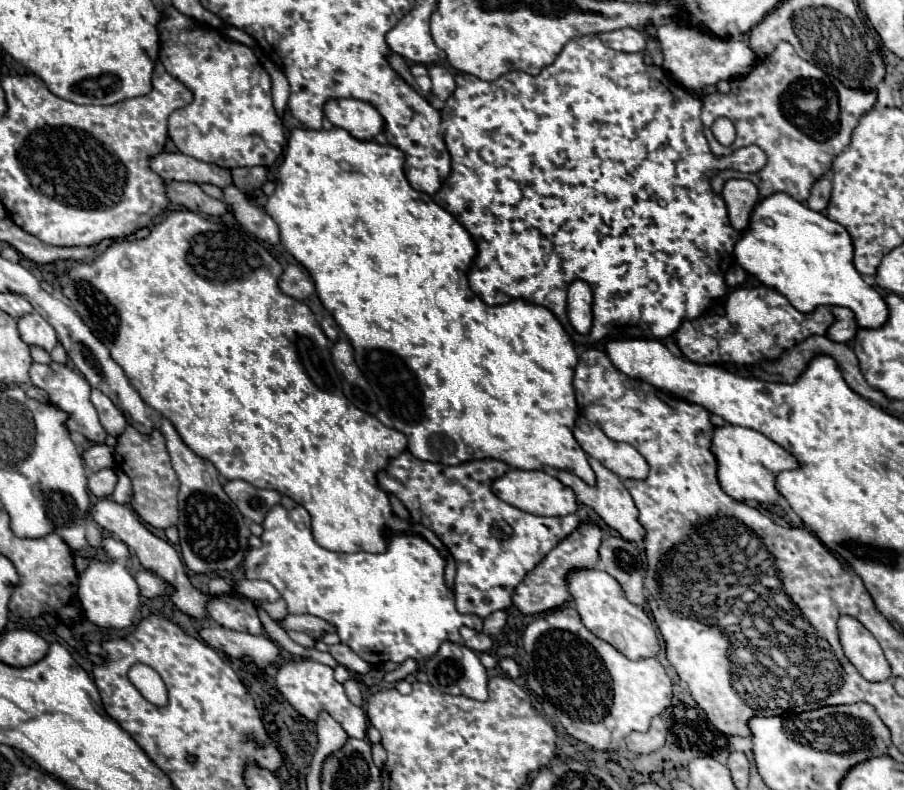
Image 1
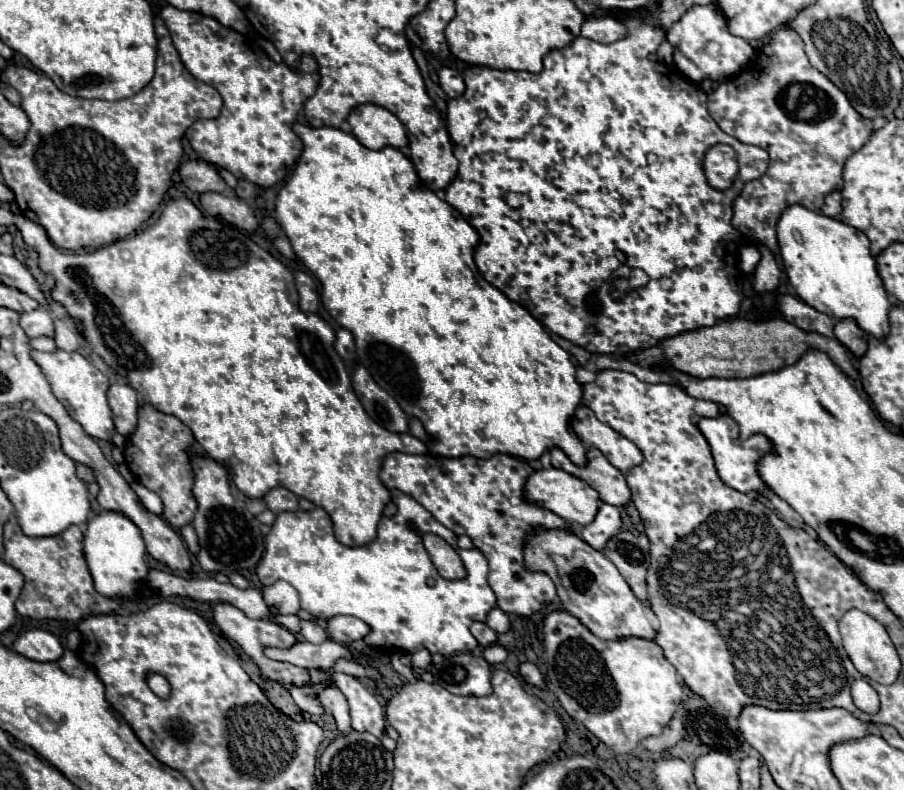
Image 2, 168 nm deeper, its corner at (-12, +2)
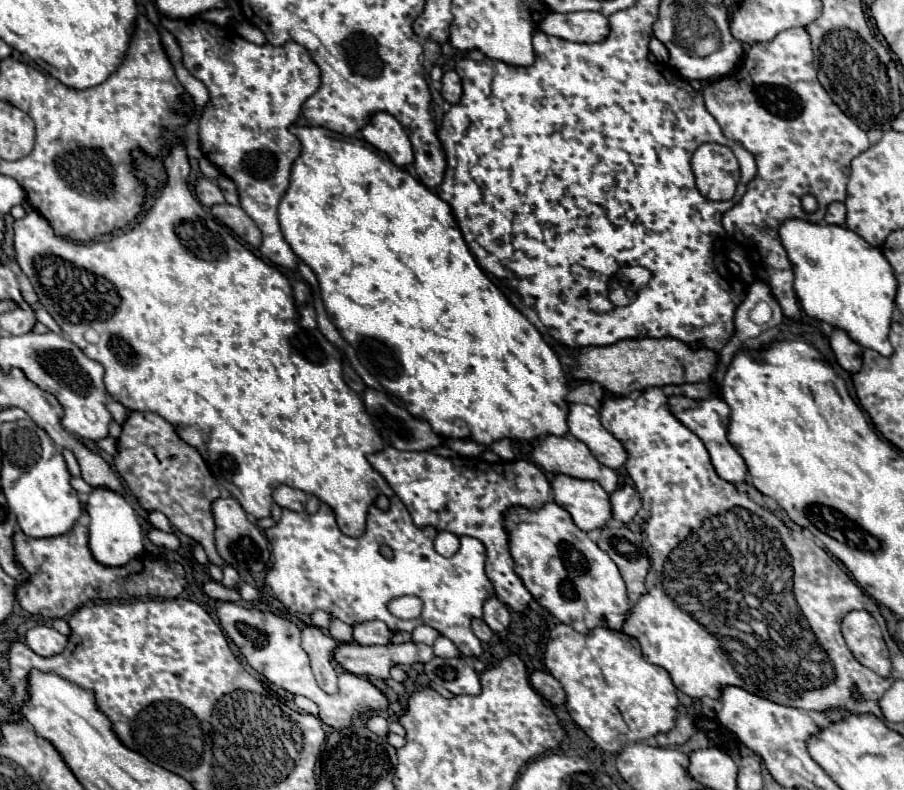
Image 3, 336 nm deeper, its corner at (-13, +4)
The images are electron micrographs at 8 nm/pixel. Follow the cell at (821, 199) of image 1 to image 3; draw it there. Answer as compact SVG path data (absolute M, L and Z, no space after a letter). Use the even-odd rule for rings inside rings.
M835 202L829 204L827 214L825 214L825 222L827 224L835 224L835 226L845 226L845 204L843 202Z

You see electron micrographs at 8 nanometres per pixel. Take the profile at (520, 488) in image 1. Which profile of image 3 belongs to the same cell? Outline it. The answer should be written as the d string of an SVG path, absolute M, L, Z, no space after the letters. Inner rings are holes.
M557 474L551 486L555 502L573 516L581 530L603 528L613 518L609 494L597 482Z

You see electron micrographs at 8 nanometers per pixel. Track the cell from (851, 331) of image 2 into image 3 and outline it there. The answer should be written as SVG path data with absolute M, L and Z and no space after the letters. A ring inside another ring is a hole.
M835 330L833 336L831 336L831 348L835 352L835 358L837 358L837 364L855 374L859 372L861 368L861 346L855 344L843 330Z

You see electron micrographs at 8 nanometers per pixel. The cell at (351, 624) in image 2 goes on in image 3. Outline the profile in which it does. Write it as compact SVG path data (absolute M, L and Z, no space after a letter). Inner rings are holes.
M371 620L371 622L363 622L363 624L355 624L353 626L353 640L357 644L365 644L365 646L381 646L381 644L389 644L393 632L387 628L387 624L379 622L379 620Z

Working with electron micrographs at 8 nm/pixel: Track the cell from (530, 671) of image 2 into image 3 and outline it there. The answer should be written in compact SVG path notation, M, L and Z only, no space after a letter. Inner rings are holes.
M533 672L531 674L531 684L533 688L551 704L559 706L565 702L565 690L559 680L555 680L549 672Z

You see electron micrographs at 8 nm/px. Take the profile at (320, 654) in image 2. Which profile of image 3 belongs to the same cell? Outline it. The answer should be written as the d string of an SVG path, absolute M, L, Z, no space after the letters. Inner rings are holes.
M419 642L387 644L387 646L361 646L361 644L341 644L335 652L335 660L351 674L375 676L381 680L389 678L393 666L405 664L425 664L433 660L433 648Z

